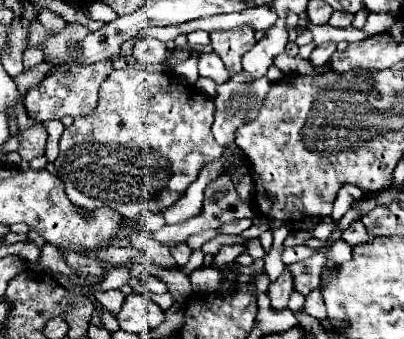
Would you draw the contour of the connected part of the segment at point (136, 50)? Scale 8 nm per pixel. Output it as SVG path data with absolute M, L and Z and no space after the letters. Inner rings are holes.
M137 39L135 45L133 45L133 57L139 61L139 63L153 63L153 65L159 65L165 61L167 57L167 49L165 49L165 43L157 41L157 39Z

